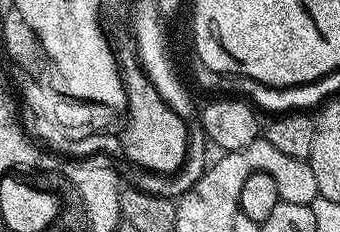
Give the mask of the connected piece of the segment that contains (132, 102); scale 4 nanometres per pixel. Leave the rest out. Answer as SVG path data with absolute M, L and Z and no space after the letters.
M139 60L132 64L132 94L126 98L127 112L128 121L124 120L122 127L126 130L126 140L130 145L128 164L147 172L177 173L187 158L189 125L162 100Z

